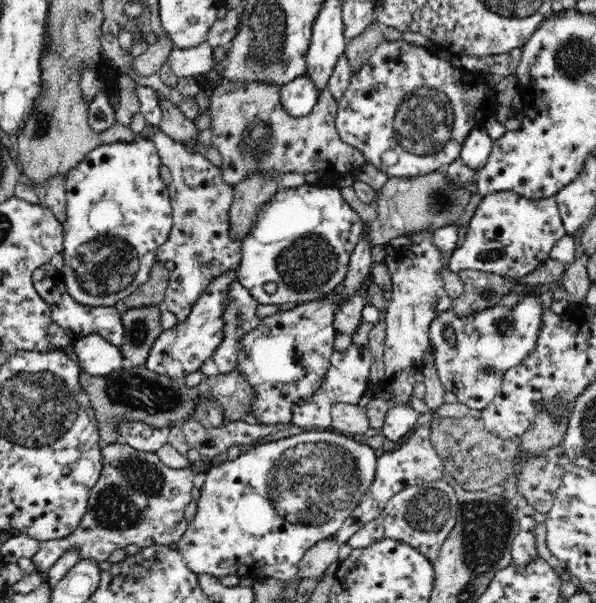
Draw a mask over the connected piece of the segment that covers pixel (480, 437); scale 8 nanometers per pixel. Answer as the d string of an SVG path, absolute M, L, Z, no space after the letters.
M471 415L462 418L438 416L429 426L433 447L442 457L448 474L463 489L487 491L493 485L505 485L505 481L515 476L516 491L525 497L535 511L546 514L551 509L557 489L570 466L563 446L553 446L538 454L523 454L519 437L503 439L490 432L481 419Z

